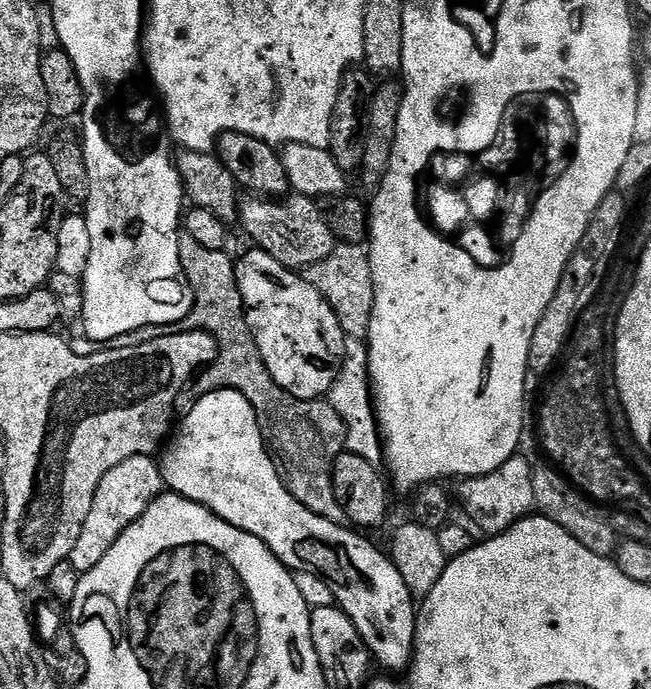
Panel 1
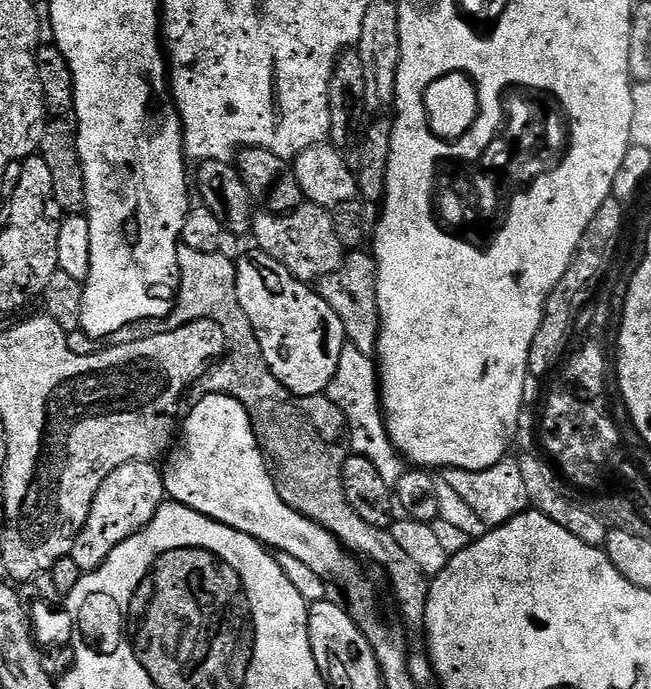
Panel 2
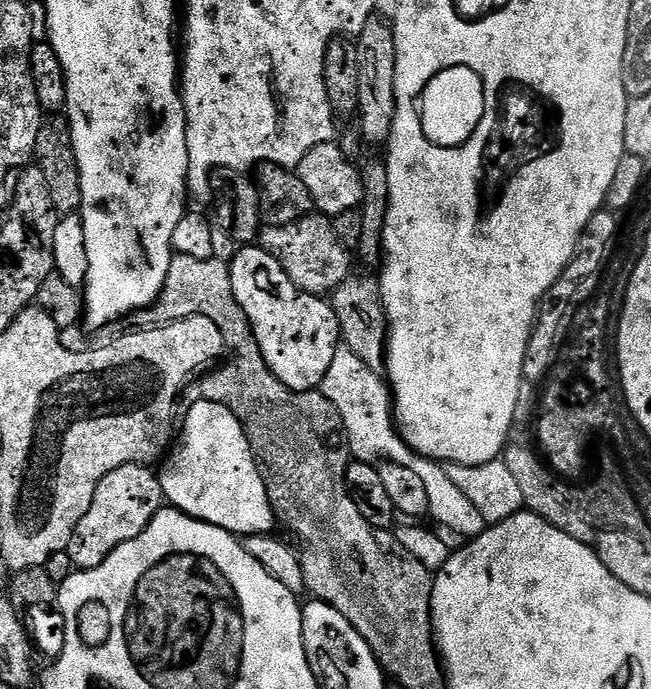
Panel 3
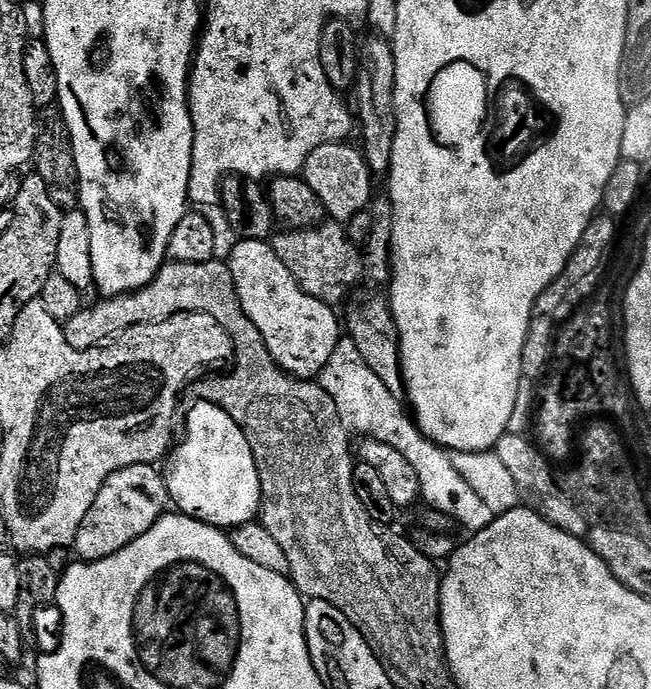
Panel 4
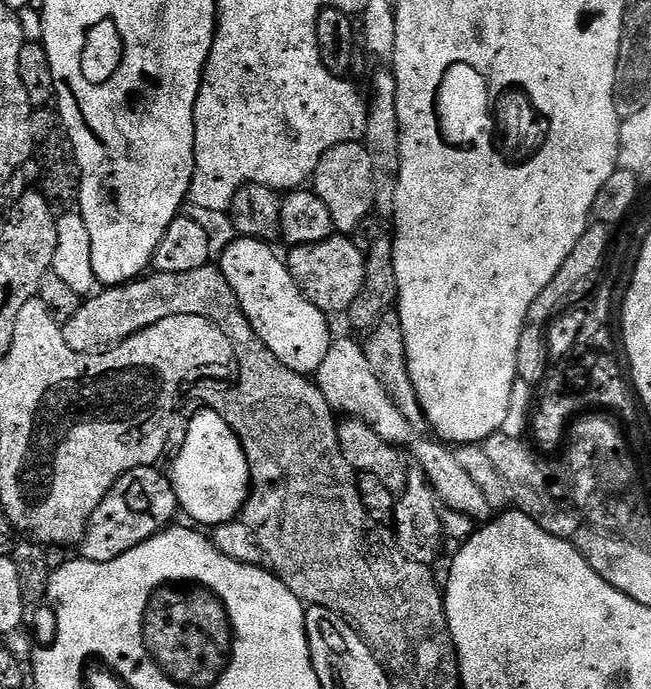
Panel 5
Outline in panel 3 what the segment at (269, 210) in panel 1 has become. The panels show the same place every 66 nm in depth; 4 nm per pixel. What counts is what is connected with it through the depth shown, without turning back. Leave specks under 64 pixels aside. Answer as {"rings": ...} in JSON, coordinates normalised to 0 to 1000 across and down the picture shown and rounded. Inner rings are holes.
{"rings":[[[496,311],[472,313],[445,328],[421,328],[419,325],[412,325],[401,335],[396,354],[398,358],[407,360],[416,372],[427,374],[427,380],[436,388],[439,398],[453,409],[455,417],[462,424],[473,424],[478,430],[502,431],[505,427],[515,424],[516,417],[527,406],[535,405],[538,396],[542,393],[541,377],[535,373],[539,372],[536,361],[530,360],[527,351],[519,345],[512,315]]]}

